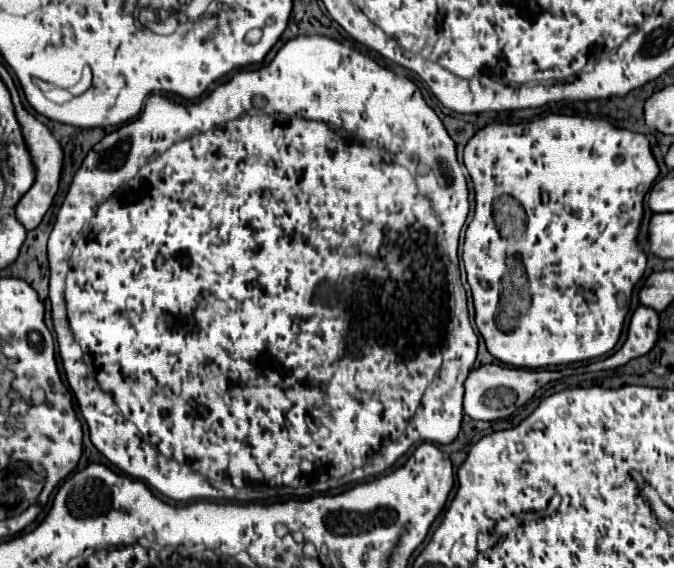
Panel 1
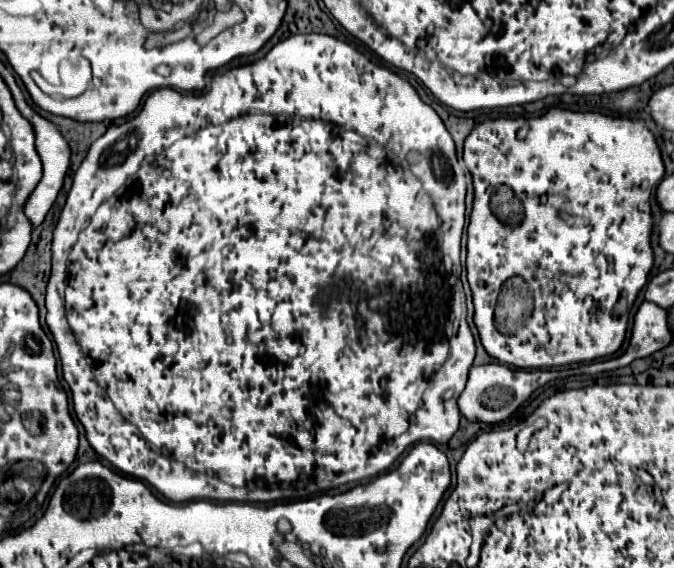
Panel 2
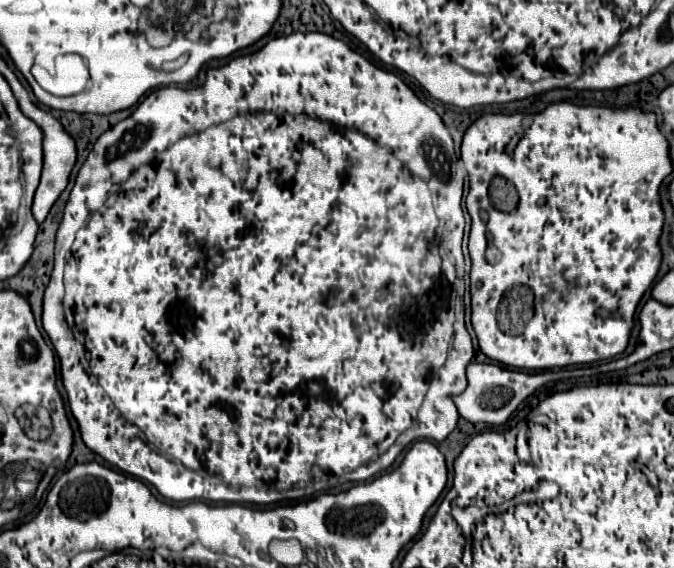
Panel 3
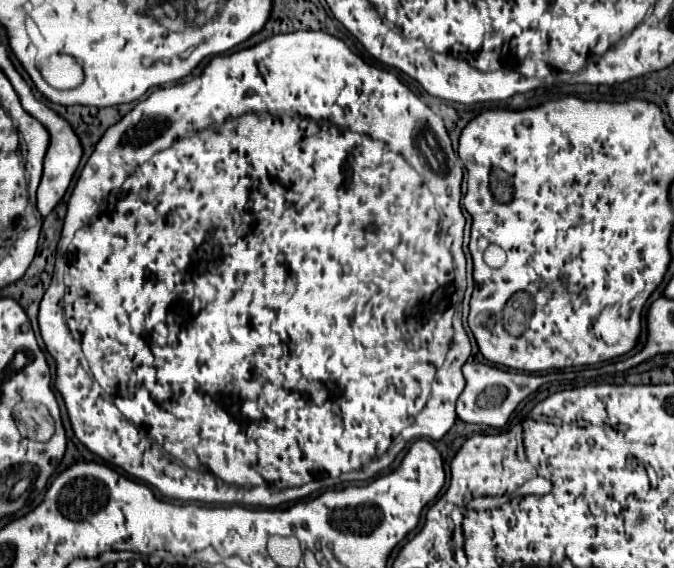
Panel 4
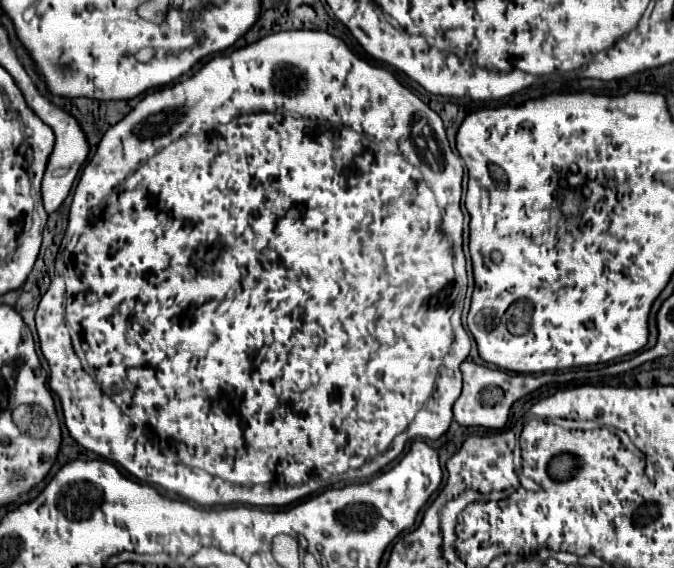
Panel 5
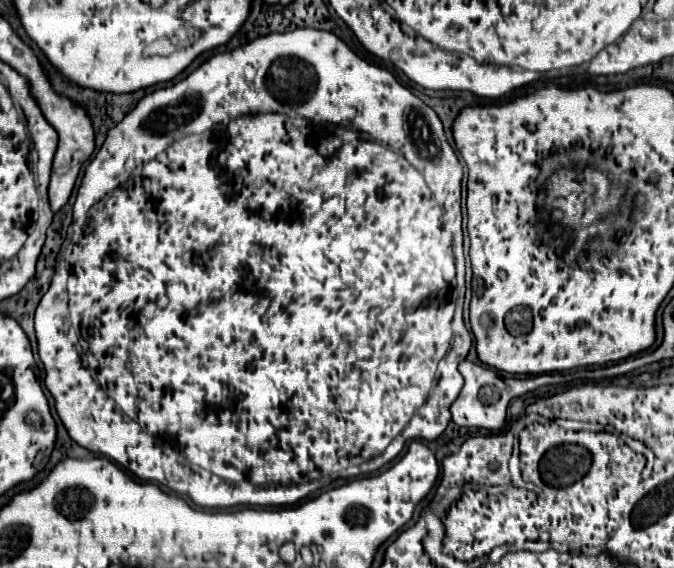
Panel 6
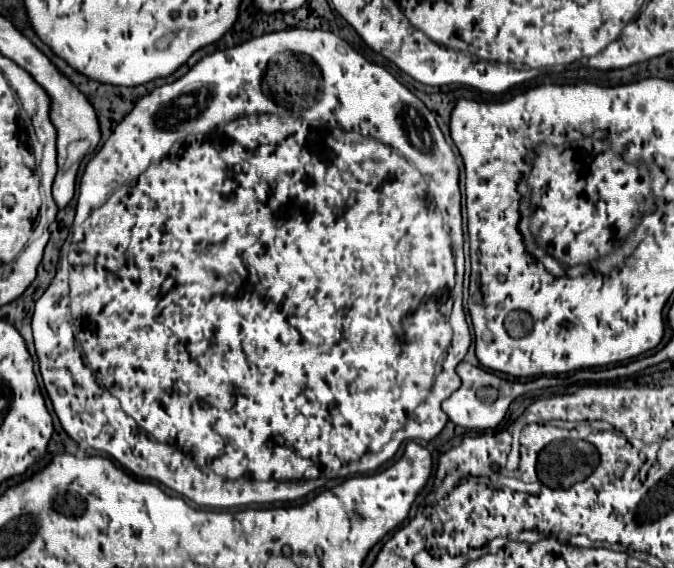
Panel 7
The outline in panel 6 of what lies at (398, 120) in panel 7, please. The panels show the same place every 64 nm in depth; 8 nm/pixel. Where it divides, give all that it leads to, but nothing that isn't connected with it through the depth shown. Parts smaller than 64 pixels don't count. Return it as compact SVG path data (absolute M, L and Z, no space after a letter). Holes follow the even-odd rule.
M296 28L296 30L274 32L274 34L256 38L256 40L252 40L244 46L238 46L234 50L214 54L212 58L208 58L204 64L200 64L194 72L190 72L186 78L178 80L176 84L170 84L170 86L164 86L164 88L158 88L158 90L146 94L136 104L136 108L132 112L128 112L128 116L108 132L106 142L102 144L98 154L86 166L82 184L78 188L76 204L74 204L74 222L68 228L68 240L64 240L60 254L58 254L58 260L56 260L56 276L52 278L48 292L42 296L42 300L36 308L36 316L34 316L34 328L36 328L36 338L38 338L38 356L44 364L44 374L46 374L44 384L56 402L56 412L58 412L64 428L68 430L70 438L74 442L78 442L80 446L92 450L92 452L100 452L100 454L108 456L110 460L118 462L122 468L126 468L128 472L132 472L140 480L160 482L160 484L168 486L170 490L174 490L182 496L188 496L194 504L198 504L202 508L294 504L294 502L306 498L308 494L324 488L328 478L336 476L338 472L342 472L350 466L352 466L352 478L372 474L370 470L376 472L378 468L382 468L384 464L388 464L390 460L394 460L400 454L406 440L436 440L446 430L446 426L450 422L448 406L450 406L450 402L456 400L458 392L462 390L462 376L458 372L458 364L466 358L466 354L472 346L472 336L470 336L463 318L466 282L463 231L460 228L460 222L462 222L461 182L462 166L460 160L456 158L452 146L448 144L444 130L442 130L442 122L436 116L436 112L430 106L426 106L420 98L416 98L408 88L398 84L391 71L362 60L360 56L356 56L348 48L346 42L342 42L336 34L329 31ZM342 126L348 130L344 130ZM356 132L360 132L360 134L356 134ZM390 146L394 146L394 150ZM410 162L428 162L428 166L416 166L414 168ZM420 170L428 170L428 184L426 184L426 178L422 176ZM432 194L434 194L434 198L432 198ZM154 200L158 200L158 202L154 202ZM442 214L444 214L444 220L442 220ZM444 226L452 234L448 234L448 230ZM452 236L454 236L454 252L452 252ZM376 254L380 254L380 256L376 256ZM412 314L414 314L414 324L412 324ZM416 314L420 314L420 326L416 324ZM408 318L410 318L410 346L408 346ZM450 342L452 342L452 346L450 346ZM446 350L448 350L448 354L446 354ZM436 362L438 362L438 366L436 366ZM108 398L112 402L108 402ZM426 398L428 398L428 402L426 402ZM112 406L116 406L116 408L112 408ZM124 414L128 418L124 418ZM410 418L412 418L412 422L410 422ZM284 430L288 430L288 434L282 434ZM402 430L404 430L404 434L400 434ZM390 442L392 442L392 446L388 446ZM386 446L388 446L388 450L386 450ZM376 454L380 454L380 456L376 456ZM368 460L372 460L372 466L360 466ZM238 482L254 482L254 488L250 488L248 484L238 484Z

